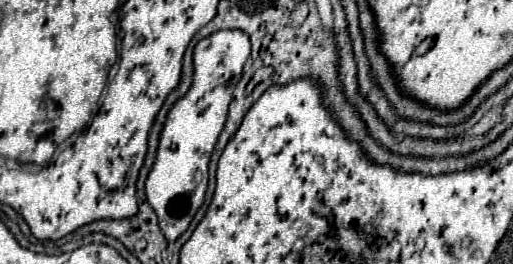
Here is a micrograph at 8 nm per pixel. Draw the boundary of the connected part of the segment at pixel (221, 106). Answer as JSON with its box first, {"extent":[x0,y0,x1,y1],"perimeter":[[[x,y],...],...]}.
{"extent":[145,29,249,243],"perimeter":[[[221,29],[195,45],[193,85],[167,115],[159,139],[157,159],[145,183],[147,201],[155,209],[161,233],[169,243],[173,243],[181,233],[187,231],[195,213],[203,205],[205,189],[208,186],[211,151],[219,139],[219,133],[223,131],[233,87],[241,79],[243,65],[249,53],[249,37],[239,29]]]}

